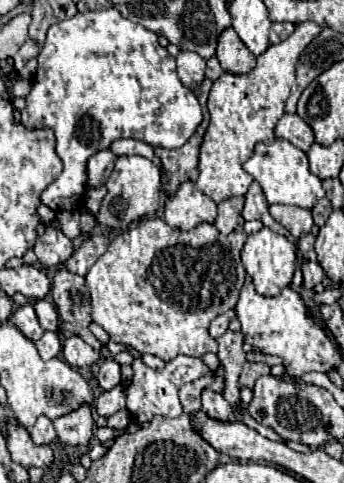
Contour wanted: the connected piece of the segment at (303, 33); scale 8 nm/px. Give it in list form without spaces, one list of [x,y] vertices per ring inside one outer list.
[[[300,22],[296,30],[280,44],[272,44],[258,56],[258,64],[248,74],[224,72],[210,90],[208,110],[210,126],[200,146],[200,176],[196,188],[210,196],[214,202],[222,202],[232,196],[244,196],[252,184],[252,176],[242,170],[242,164],[252,156],[256,142],[276,140],[274,126],[284,116],[284,102],[296,80],[296,64],[304,48],[320,34],[320,24]]]

